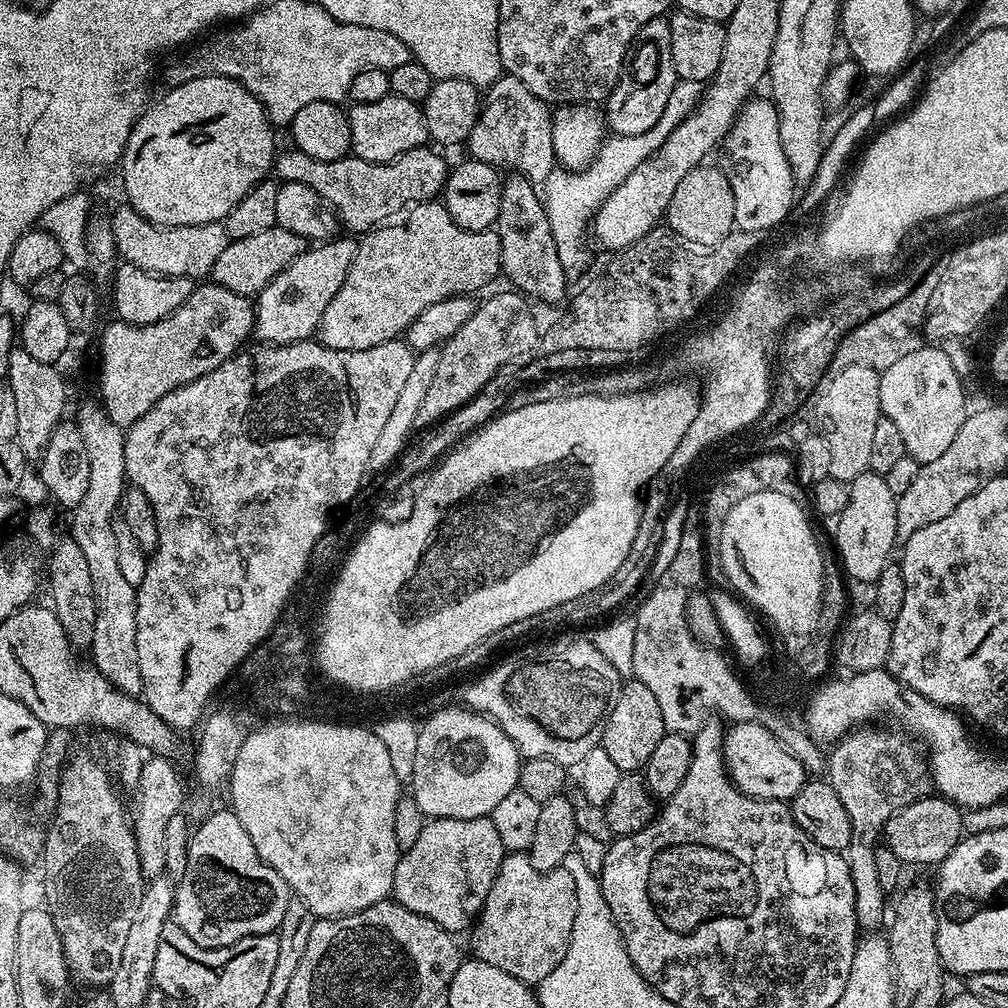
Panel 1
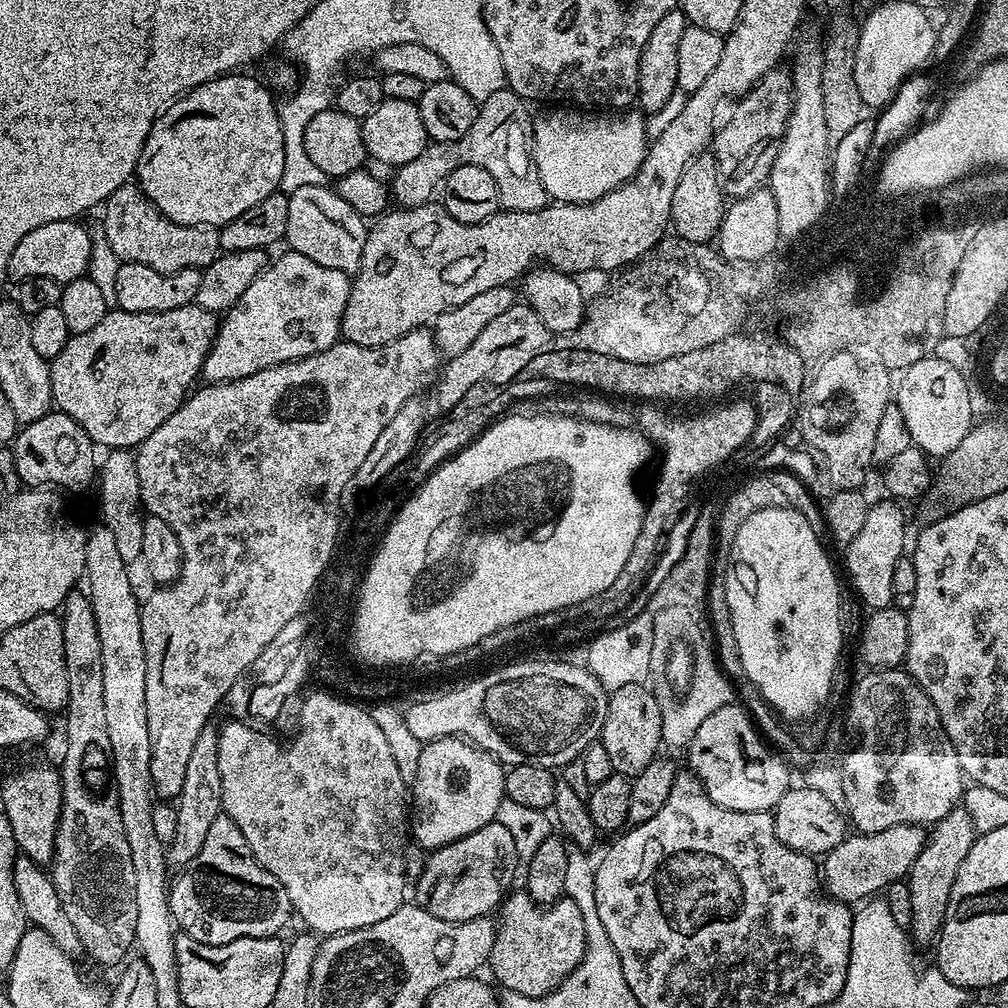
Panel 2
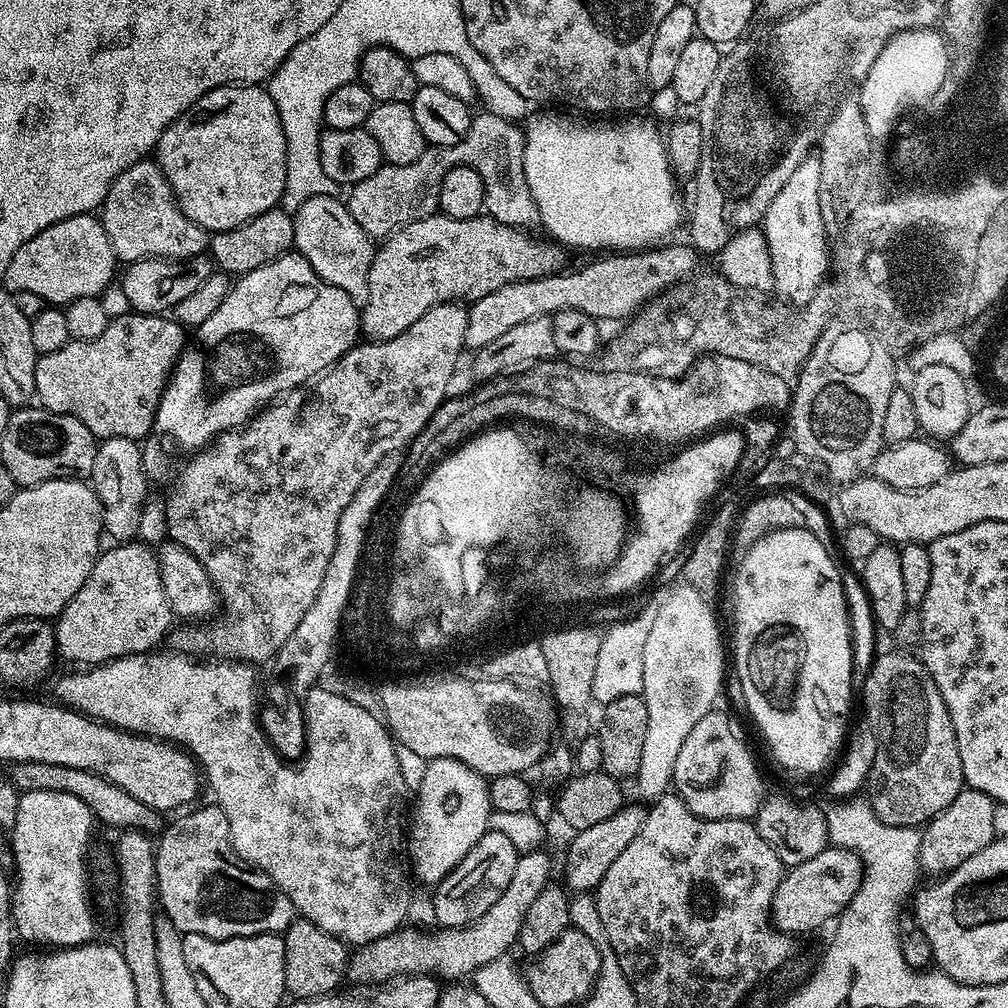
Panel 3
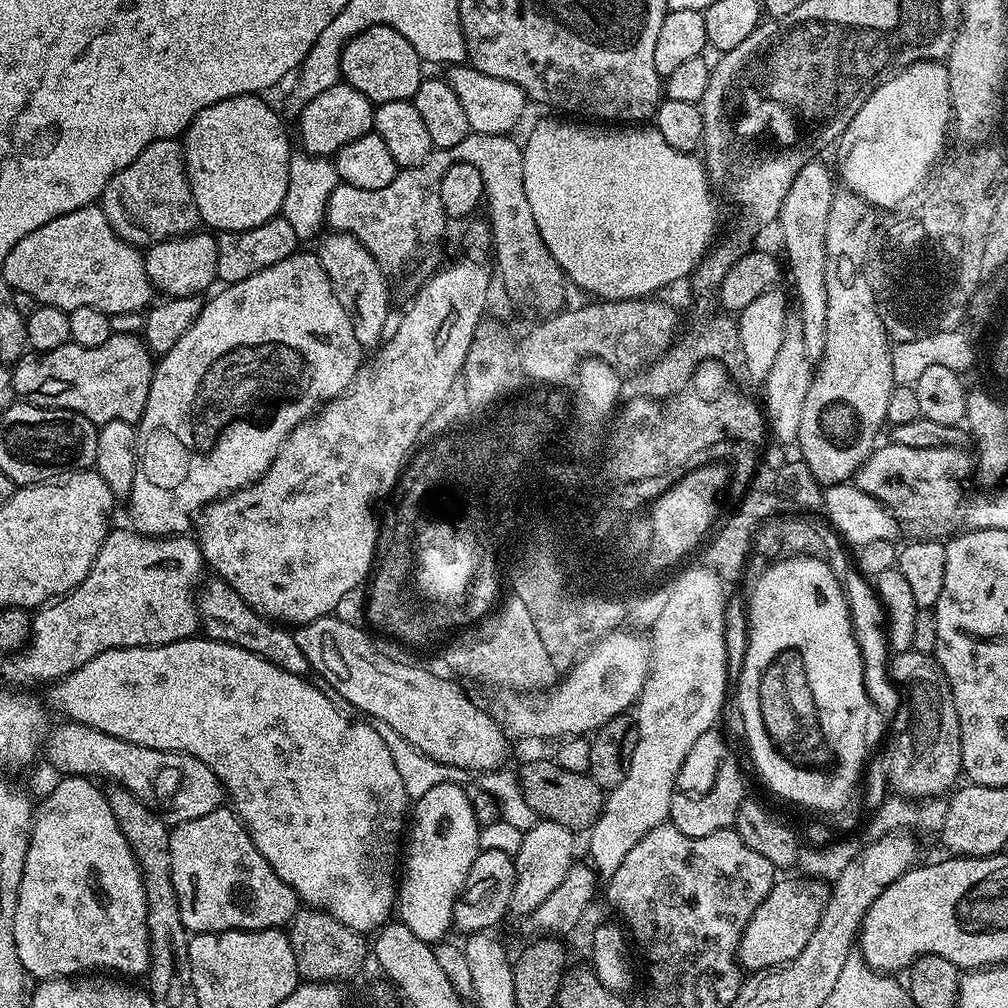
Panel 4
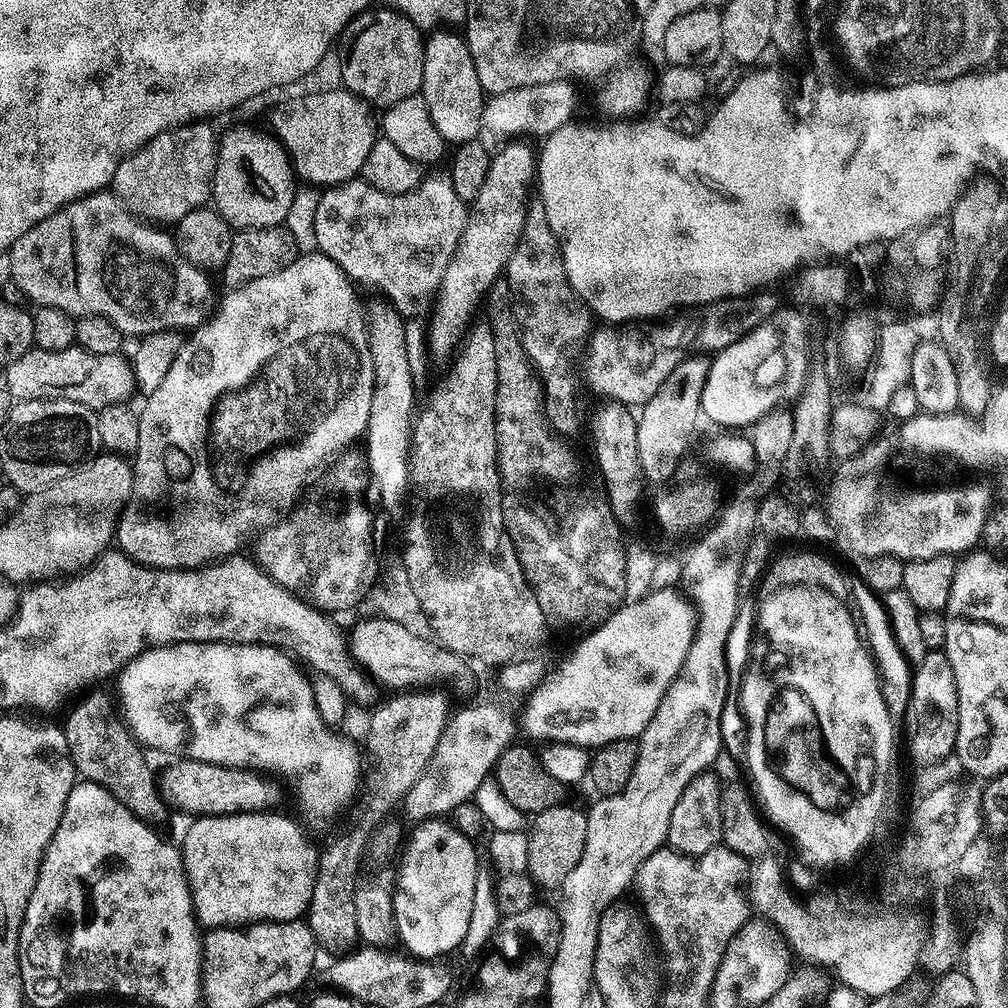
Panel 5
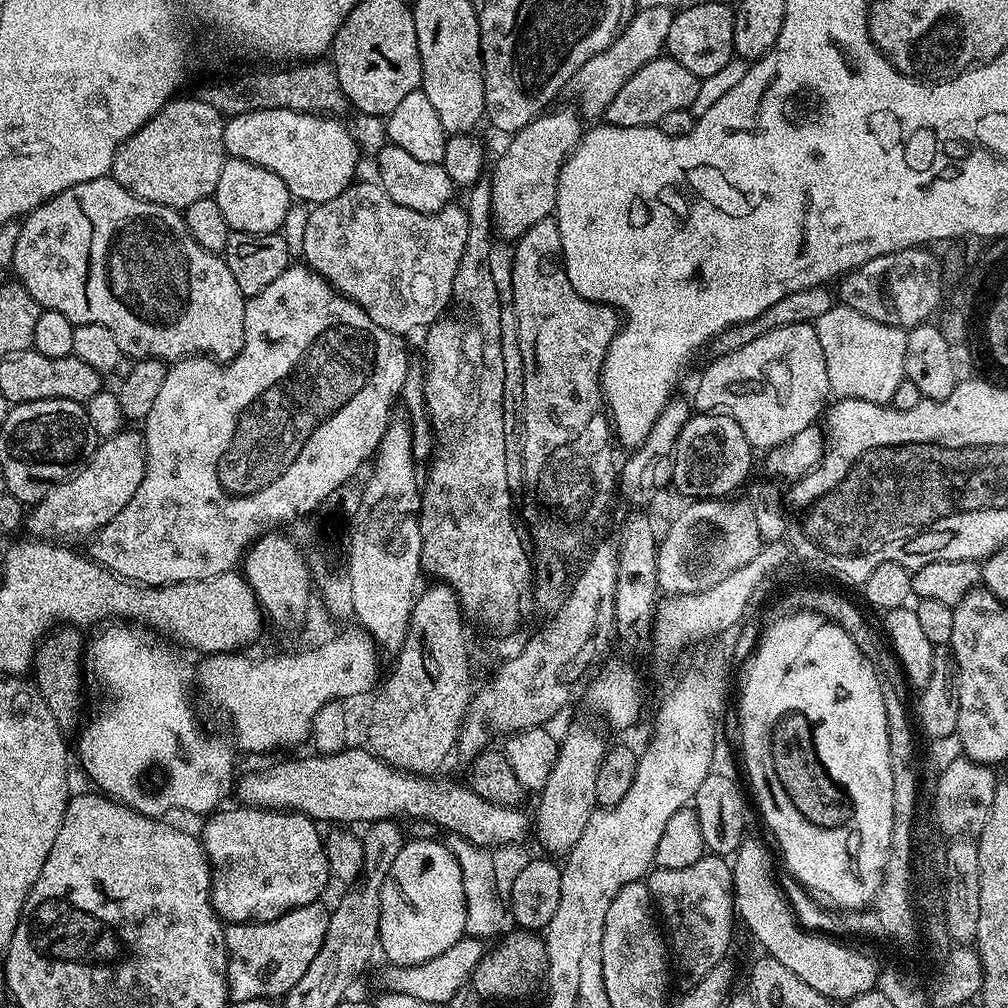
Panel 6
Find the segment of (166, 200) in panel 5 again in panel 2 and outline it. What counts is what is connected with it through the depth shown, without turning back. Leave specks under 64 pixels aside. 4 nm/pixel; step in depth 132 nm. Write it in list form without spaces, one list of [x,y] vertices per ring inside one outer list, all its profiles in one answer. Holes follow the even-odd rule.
[[[139,183],[123,184],[102,205],[102,227],[110,242],[110,250],[126,264],[150,266],[162,274],[174,274],[187,268],[206,269],[221,255],[220,234],[215,227],[176,224],[163,216],[141,190]]]

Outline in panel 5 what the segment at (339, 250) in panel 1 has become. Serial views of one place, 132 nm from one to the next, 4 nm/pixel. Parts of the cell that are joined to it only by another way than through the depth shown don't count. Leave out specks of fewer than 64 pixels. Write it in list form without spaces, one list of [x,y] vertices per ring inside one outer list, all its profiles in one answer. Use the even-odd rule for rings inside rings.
[[[317,250],[297,255],[296,260],[290,262],[286,270],[278,270],[278,274],[266,274],[266,278],[254,278],[254,282],[225,291],[216,313],[213,316],[211,313],[185,339],[182,350],[178,350],[178,358],[174,358],[158,388],[147,393],[144,409],[139,409],[138,446],[131,461],[133,497],[124,505],[114,537],[119,551],[147,568],[190,568],[239,553],[248,535],[251,537],[271,528],[281,513],[293,505],[300,475],[311,464],[318,463],[323,456],[331,457],[337,450],[348,446],[343,444],[367,431],[370,398],[374,394],[374,364],[370,362],[366,326],[361,311],[358,312],[352,287],[347,274],[330,257]]]

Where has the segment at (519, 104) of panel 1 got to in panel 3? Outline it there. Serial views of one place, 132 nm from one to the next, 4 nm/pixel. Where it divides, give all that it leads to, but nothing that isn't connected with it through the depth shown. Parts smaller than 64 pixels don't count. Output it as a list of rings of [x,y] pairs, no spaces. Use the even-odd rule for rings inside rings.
[[[484,110],[473,115],[472,125],[466,135],[454,146],[425,147],[412,164],[381,163],[380,169],[370,178],[351,185],[346,203],[354,222],[373,238],[383,238],[404,224],[437,215],[440,203],[442,178],[458,166],[478,170],[484,183],[484,203],[487,215],[493,216],[511,228],[532,230],[540,224],[538,206],[530,194],[524,173],[524,129],[519,123]]]

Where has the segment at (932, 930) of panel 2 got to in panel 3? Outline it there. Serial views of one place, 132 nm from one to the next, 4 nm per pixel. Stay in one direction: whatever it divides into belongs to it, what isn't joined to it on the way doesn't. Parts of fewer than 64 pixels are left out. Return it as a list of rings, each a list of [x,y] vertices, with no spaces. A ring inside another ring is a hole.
[[[965,790],[946,806],[946,810],[938,813],[933,820],[928,821],[920,837],[918,849],[918,864],[921,869],[928,872],[940,872],[936,874],[947,874],[962,866],[966,858],[974,858],[978,850],[991,844],[996,831],[994,830],[994,814],[997,805],[981,792]]]

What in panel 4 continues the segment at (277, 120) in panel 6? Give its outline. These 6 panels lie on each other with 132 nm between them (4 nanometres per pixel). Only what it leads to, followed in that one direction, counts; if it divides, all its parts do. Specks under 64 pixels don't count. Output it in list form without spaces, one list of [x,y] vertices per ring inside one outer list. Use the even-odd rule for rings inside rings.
[[[338,83],[327,90],[322,90],[317,98],[307,103],[299,111],[298,132],[302,142],[301,147],[308,155],[329,157],[347,142],[370,132],[373,127],[375,105],[364,94],[346,83]]]

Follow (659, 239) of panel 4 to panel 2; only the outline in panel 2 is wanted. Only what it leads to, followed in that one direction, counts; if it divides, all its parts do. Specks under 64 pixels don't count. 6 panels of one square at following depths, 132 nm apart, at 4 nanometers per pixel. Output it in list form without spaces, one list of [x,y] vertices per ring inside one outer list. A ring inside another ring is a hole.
[[[564,106],[553,108],[553,112],[537,115],[532,125],[532,159],[542,186],[553,201],[590,204],[625,184],[642,166],[650,140],[641,117],[569,110]]]

